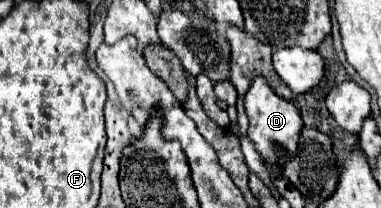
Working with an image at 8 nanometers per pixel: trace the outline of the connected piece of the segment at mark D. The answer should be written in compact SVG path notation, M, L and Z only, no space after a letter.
M253 77L253 83L249 87L245 95L244 107L247 117L249 118L249 139L255 141L255 149L259 151L259 155L273 165L275 175L281 175L279 167L277 167L277 157L273 153L273 143L279 143L281 147L285 147L289 151L289 155L295 157L297 151L297 141L299 141L299 133L303 129L303 121L299 115L299 109L293 101L281 99L275 95L275 91L269 87L265 77Z

